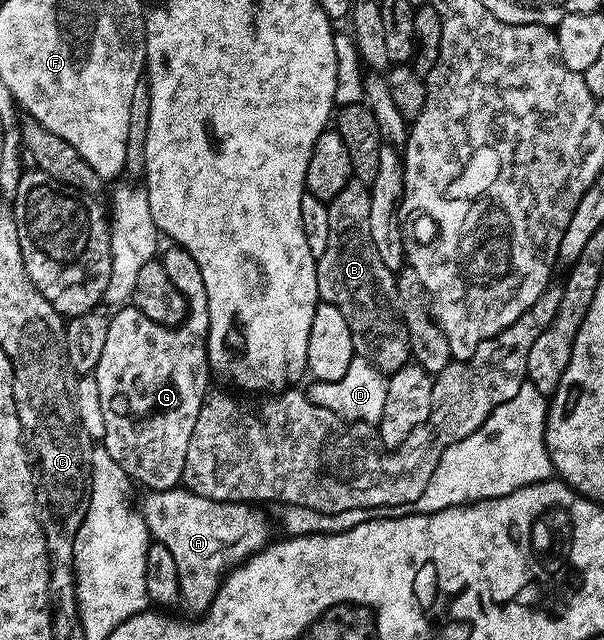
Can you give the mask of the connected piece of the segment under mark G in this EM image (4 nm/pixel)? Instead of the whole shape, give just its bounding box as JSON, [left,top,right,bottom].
[95,247,210,492]

